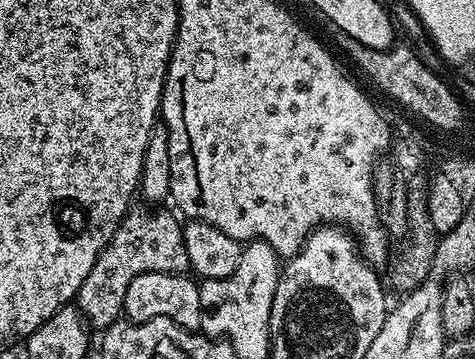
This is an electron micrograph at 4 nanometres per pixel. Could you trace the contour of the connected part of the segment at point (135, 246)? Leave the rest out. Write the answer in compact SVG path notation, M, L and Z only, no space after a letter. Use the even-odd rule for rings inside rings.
M138 207L127 210L109 243L99 252L97 263L93 263L93 271L85 275L85 283L81 283L77 294L77 308L92 330L105 330L113 322L120 320L125 291L129 291L129 283L133 283L137 275L146 273L183 275L190 270L191 263L189 254L185 251L183 225L180 218L172 213L154 213L151 209Z

